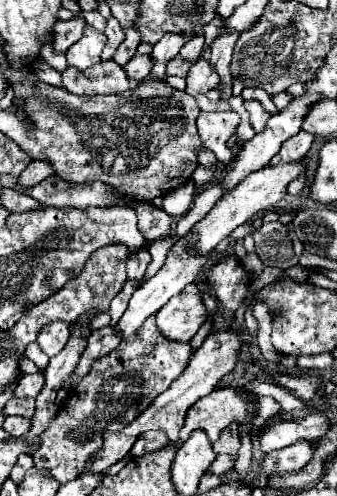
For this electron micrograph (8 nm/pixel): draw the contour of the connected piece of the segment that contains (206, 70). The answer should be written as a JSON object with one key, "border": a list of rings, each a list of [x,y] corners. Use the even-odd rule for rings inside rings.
{"border":[[[200,57],[196,63],[192,63],[188,77],[186,77],[186,93],[188,95],[198,95],[198,93],[206,93],[208,89],[218,85],[218,73],[214,71],[214,67],[210,67],[210,63],[206,63],[204,57]]]}

